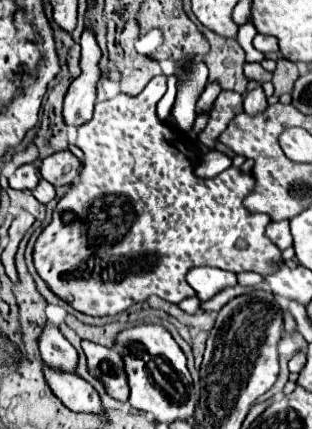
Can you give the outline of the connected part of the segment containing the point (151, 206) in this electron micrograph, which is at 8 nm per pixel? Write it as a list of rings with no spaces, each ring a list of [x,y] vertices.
[[[162,74],[162,76],[152,78],[148,82],[148,86],[138,96],[118,94],[116,98],[98,102],[94,106],[92,120],[88,120],[84,126],[78,126],[76,144],[84,152],[84,166],[80,170],[78,180],[72,184],[72,188],[68,190],[68,194],[54,208],[52,222],[38,236],[36,246],[34,246],[34,264],[36,264],[38,274],[48,284],[48,288],[54,294],[58,294],[62,300],[66,300],[74,310],[78,310],[82,314],[88,314],[88,316],[116,316],[120,312],[126,312],[130,306],[134,306],[138,302],[146,302],[152,294],[160,296],[160,298],[164,298],[168,302],[180,304],[182,300],[186,300],[190,296],[196,296],[196,290],[192,290],[192,286],[188,286],[188,282],[186,282],[186,274],[192,268],[198,268],[198,266],[214,266],[214,268],[230,270],[230,272],[236,272],[236,274],[246,272],[246,270],[252,270],[252,272],[258,272],[262,276],[268,276],[268,274],[274,274],[276,270],[280,270],[282,264],[284,264],[282,250],[272,240],[268,240],[264,236],[264,228],[270,224],[268,214],[250,212],[244,206],[244,198],[256,188],[254,176],[250,172],[242,172],[240,168],[234,168],[234,166],[230,166],[228,170],[220,172],[214,178],[200,178],[200,176],[196,176],[194,168],[198,164],[198,152],[194,148],[194,142],[190,140],[190,150],[188,150],[188,146],[186,146],[186,140],[188,138],[184,138],[184,134],[178,128],[174,128],[174,126],[170,128],[168,122],[162,122],[158,118],[158,114],[156,114],[156,104],[164,96],[164,92],[166,92],[166,76]]]

